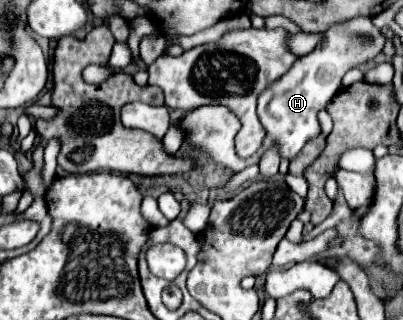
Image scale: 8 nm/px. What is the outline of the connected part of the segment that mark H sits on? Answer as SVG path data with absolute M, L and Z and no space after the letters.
M356 18L348 24L338 24L326 30L324 40L306 56L300 56L296 64L276 82L272 82L258 96L258 120L266 128L262 154L268 148L278 146L280 158L294 160L304 144L320 134L318 112L336 96L342 88L342 76L346 70L356 68L360 62L372 60L384 44L382 32L370 24L368 18Z

